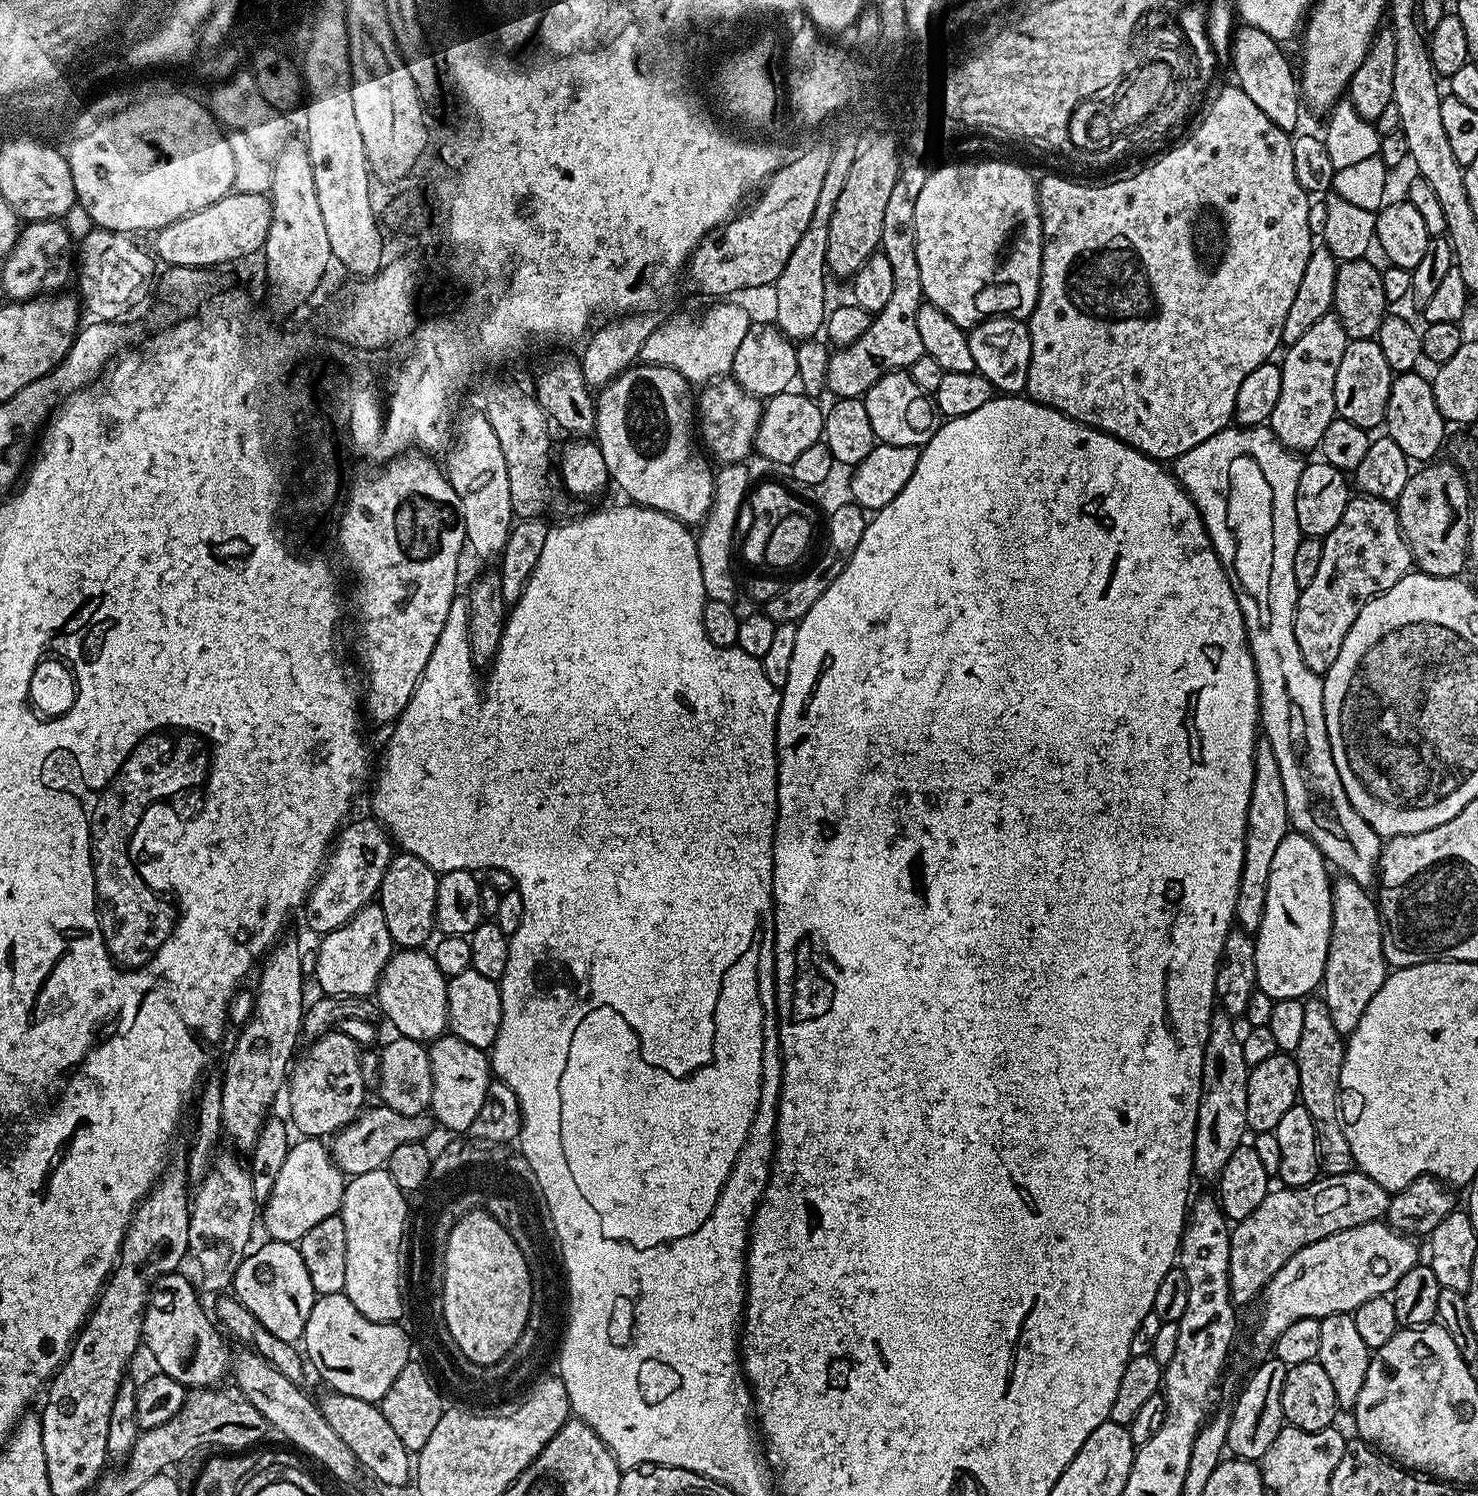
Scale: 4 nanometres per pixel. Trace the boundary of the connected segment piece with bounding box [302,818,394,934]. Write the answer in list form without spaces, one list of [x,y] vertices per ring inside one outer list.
[[[369,818],[356,820],[353,824],[345,823],[302,909],[309,930],[317,934],[333,932],[338,926],[350,922],[350,918],[354,918],[358,910],[373,903],[393,855],[393,841],[379,820]]]

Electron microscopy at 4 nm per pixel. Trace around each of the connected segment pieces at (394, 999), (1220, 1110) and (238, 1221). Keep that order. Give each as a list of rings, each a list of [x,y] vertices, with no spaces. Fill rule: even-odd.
[[[401,948],[392,957],[380,975],[380,983],[374,993],[375,1003],[397,1029],[399,1035],[431,1042],[445,1035],[448,1028],[448,980],[438,970],[431,951],[419,948]]]
[[[1223,1010],[1213,1011],[1212,1021],[1208,1023],[1208,1041],[1204,1044],[1204,1061],[1202,1062],[1202,1078],[1200,1079],[1201,1094],[1196,1111],[1196,1137],[1194,1138],[1194,1150],[1192,1151],[1192,1171],[1197,1177],[1204,1180],[1215,1181],[1220,1171],[1226,1166],[1230,1154],[1234,1154],[1236,1148],[1241,1147],[1240,1140],[1246,1133],[1246,1094],[1248,1093],[1248,1063],[1242,1058],[1241,1037],[1236,1036],[1236,1028],[1233,1017]]]
[[[235,1155],[219,1156],[211,1161],[207,1174],[195,1185],[190,1196],[188,1256],[196,1263],[194,1284],[201,1293],[220,1292],[231,1285],[236,1266],[249,1247],[252,1219],[258,1216],[248,1168],[240,1168]]]

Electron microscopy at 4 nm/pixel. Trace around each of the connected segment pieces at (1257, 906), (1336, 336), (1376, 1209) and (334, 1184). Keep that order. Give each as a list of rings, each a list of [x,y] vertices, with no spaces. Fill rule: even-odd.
[[[1266,738],[1256,741],[1256,765],[1254,766],[1254,786],[1250,794],[1248,821],[1244,835],[1244,861],[1236,899],[1235,923],[1243,932],[1256,933],[1262,926],[1262,914],[1266,914],[1266,886],[1270,886],[1270,865],[1282,838],[1290,831],[1288,807],[1286,806],[1286,786],[1282,786],[1282,770],[1278,758]]]
[[[1329,314],[1318,318],[1298,342],[1287,345],[1285,352],[1288,353],[1279,361],[1282,391],[1278,393],[1278,402],[1274,402],[1270,427],[1273,436],[1297,454],[1305,454],[1311,448],[1312,451],[1319,449],[1326,426],[1337,419],[1334,378],[1338,378],[1338,366],[1342,354],[1346,354],[1348,342],[1342,322],[1335,314]]]
[[[1353,1170],[1337,1176],[1321,1175],[1312,1183],[1301,1188],[1286,1188],[1283,1186],[1269,1191],[1268,1197],[1261,1202],[1258,1210],[1246,1218],[1235,1221],[1228,1241],[1230,1242],[1230,1264],[1228,1266],[1228,1290],[1233,1305],[1248,1304],[1252,1299],[1261,1295],[1265,1284],[1268,1284],[1286,1266],[1286,1262],[1298,1250],[1310,1246],[1310,1242],[1322,1242],[1322,1238],[1330,1238],[1330,1234],[1338,1234],[1342,1230],[1350,1230],[1354,1226],[1371,1224],[1379,1221],[1387,1213],[1390,1193],[1374,1178],[1366,1173]]]
[[[300,1138],[289,1147],[278,1170],[267,1200],[262,1204],[264,1232],[268,1240],[296,1244],[322,1218],[330,1218],[340,1211],[346,1177],[328,1154],[327,1147],[316,1138]]]

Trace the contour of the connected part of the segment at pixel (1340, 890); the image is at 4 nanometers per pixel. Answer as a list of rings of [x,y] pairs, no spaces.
[[[1337,875],[1332,883],[1330,946],[1327,947],[1322,998],[1330,1011],[1334,1028],[1341,1035],[1347,1036],[1357,1028],[1366,1006],[1381,989],[1387,973],[1377,901],[1360,883],[1349,876]]]

